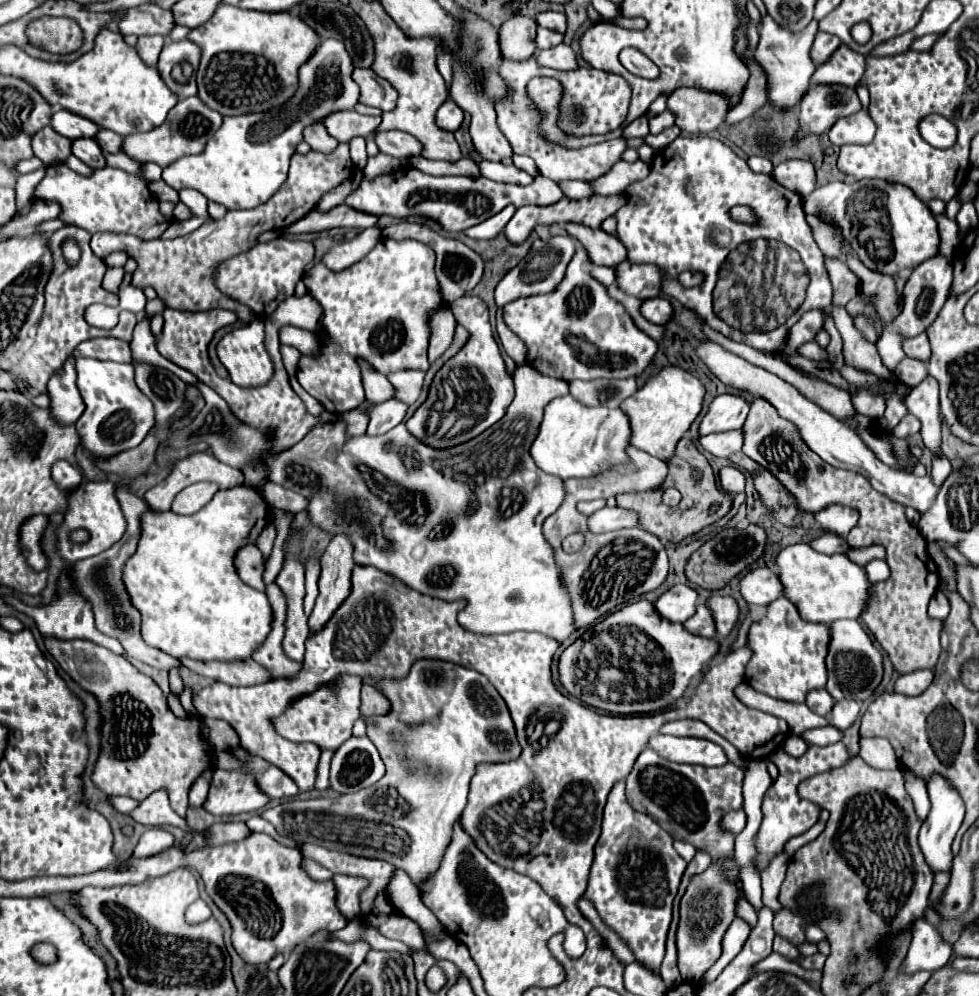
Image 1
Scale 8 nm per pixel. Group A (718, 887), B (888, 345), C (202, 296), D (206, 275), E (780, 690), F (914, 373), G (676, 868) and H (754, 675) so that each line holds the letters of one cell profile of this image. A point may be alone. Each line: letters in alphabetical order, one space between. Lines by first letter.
A
B
C D
E H
F
G

